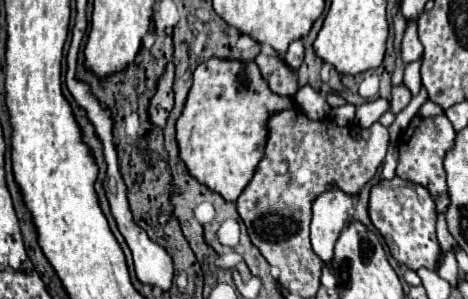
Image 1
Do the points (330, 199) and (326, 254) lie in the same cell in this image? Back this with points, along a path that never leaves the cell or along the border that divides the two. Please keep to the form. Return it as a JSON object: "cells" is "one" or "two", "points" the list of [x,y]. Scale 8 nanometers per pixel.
{"cells":"one","points":[[326,225]]}

